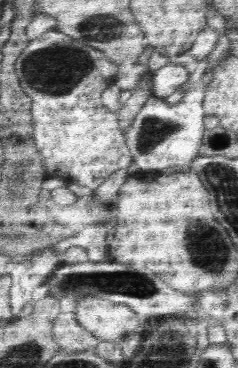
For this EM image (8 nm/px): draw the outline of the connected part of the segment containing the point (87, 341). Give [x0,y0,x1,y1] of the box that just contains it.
[52,312,98,350]

